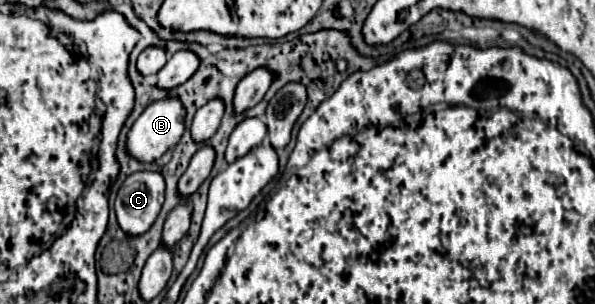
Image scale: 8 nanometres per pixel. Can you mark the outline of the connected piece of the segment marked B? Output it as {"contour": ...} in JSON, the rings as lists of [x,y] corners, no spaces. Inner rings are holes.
{"contour":[[[164,99],[148,105],[132,125],[126,139],[126,153],[142,163],[158,161],[168,149],[174,149],[184,133],[184,107],[178,99]]]}

